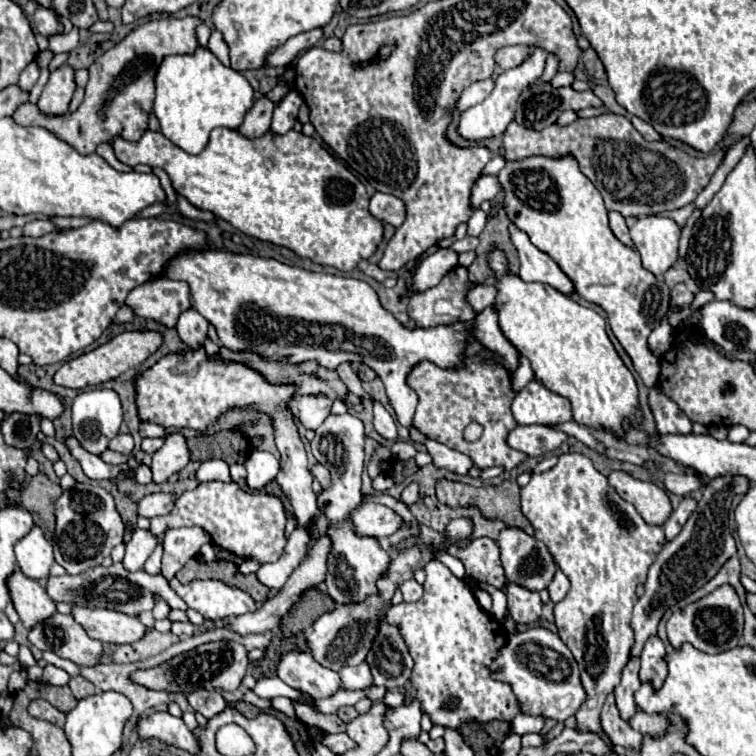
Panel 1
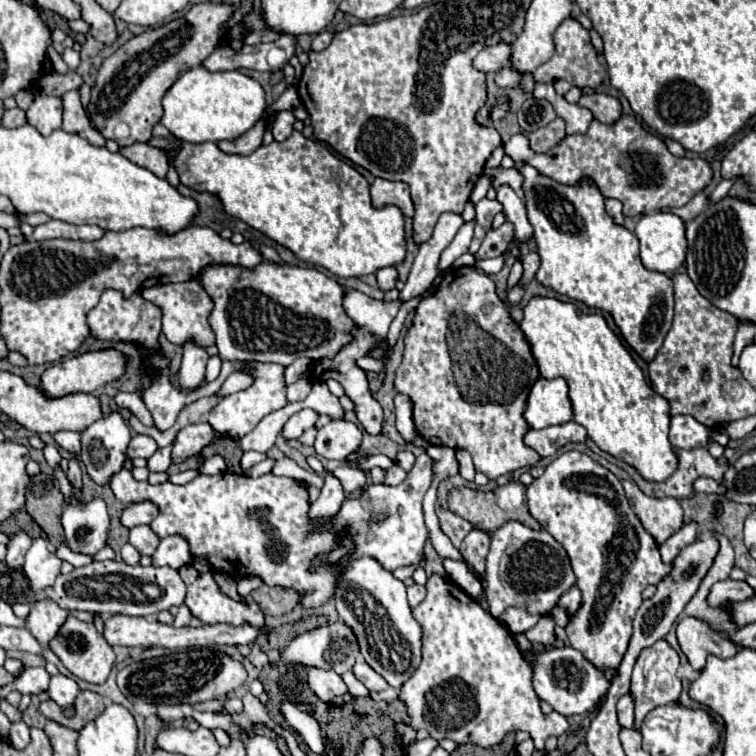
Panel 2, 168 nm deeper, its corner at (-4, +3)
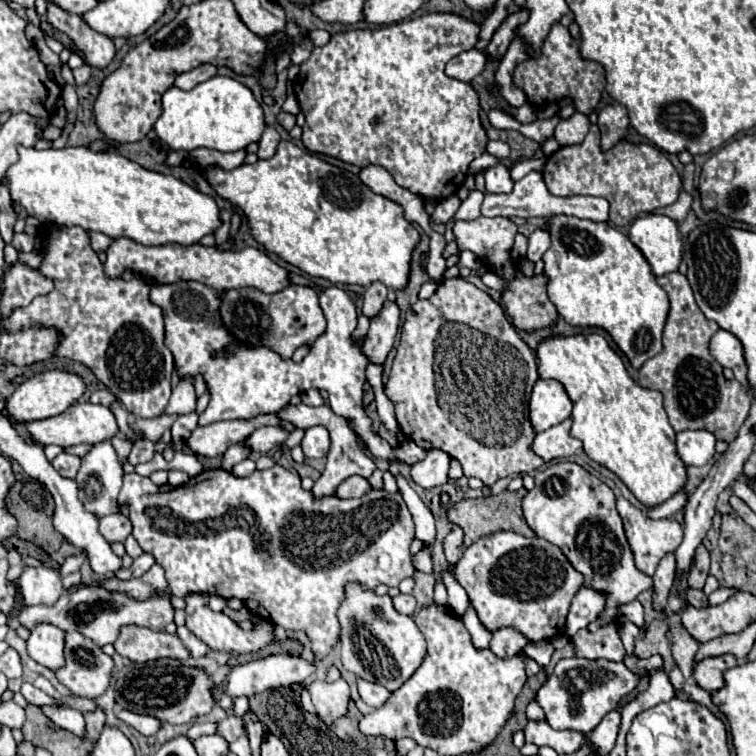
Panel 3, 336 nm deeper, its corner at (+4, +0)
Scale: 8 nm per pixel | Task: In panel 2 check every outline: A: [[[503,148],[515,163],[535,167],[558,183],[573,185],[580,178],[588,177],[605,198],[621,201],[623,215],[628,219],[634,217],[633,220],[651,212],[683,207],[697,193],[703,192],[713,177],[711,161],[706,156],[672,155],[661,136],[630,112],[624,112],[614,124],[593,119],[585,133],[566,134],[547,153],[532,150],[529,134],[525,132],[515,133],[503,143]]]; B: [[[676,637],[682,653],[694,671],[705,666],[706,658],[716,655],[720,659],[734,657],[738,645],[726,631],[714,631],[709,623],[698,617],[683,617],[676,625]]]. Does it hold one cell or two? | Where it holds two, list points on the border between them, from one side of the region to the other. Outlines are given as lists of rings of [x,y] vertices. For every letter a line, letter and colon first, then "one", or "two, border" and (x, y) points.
A: one
B: one

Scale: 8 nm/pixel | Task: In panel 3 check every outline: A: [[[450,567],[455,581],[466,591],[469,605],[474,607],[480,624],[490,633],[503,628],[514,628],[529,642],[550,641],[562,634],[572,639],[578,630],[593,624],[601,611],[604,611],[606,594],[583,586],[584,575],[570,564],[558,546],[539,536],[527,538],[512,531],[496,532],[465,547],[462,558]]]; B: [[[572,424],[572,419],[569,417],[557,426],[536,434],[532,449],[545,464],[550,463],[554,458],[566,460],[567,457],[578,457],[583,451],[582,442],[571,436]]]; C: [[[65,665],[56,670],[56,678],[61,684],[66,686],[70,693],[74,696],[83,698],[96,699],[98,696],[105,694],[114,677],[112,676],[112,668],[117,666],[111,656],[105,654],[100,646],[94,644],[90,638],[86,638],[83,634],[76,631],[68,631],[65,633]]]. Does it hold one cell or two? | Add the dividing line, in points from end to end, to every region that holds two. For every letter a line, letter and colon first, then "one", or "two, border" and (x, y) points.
A: two, border (583, 586), (571, 599), (565, 618), (565, 633)
B: one
C: one

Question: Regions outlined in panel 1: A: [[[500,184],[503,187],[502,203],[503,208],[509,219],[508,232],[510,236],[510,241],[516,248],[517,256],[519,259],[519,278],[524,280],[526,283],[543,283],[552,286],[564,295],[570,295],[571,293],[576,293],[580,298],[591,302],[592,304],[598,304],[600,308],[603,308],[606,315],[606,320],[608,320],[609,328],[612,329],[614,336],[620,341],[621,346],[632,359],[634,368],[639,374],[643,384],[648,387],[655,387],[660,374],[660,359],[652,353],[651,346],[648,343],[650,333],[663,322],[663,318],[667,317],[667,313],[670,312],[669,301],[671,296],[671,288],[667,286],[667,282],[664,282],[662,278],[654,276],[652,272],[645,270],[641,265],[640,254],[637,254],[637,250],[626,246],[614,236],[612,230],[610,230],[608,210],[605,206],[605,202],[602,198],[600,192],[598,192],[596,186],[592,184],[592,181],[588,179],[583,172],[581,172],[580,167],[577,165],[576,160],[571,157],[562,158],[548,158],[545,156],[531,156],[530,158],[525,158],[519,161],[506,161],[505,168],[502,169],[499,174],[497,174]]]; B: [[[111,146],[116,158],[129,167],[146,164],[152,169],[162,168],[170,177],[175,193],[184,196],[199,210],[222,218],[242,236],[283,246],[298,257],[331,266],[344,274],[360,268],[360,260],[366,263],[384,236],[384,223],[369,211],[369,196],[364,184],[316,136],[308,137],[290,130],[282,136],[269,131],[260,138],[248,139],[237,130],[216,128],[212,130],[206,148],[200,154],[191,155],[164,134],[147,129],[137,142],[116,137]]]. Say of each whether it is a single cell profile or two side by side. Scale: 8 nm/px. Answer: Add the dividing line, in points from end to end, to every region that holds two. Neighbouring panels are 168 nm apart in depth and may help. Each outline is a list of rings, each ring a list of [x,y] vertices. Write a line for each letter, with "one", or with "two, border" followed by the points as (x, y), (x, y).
A: two, border (509, 221), (512, 221), (519, 227), (558, 266), (571, 281), (574, 291)
B: one

